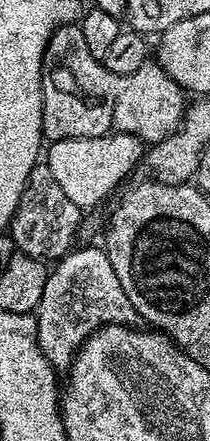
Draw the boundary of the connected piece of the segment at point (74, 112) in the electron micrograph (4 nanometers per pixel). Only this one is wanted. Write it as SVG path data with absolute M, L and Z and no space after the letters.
M77 23L59 28L47 41L45 65L41 68L41 96L41 133L49 141L120 133L134 135L142 144L152 145L177 130L187 106L186 90L156 61L146 61L130 75L111 73L87 49L87 41Z

